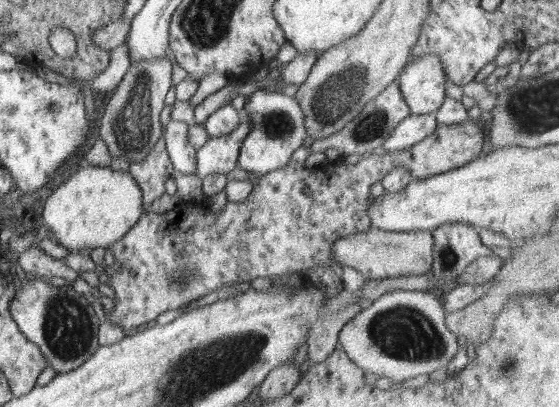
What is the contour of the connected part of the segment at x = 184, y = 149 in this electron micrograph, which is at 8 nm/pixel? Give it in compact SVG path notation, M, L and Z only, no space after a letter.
M169 119L162 137L175 173L197 175L197 150L187 141L189 127L185 122Z

